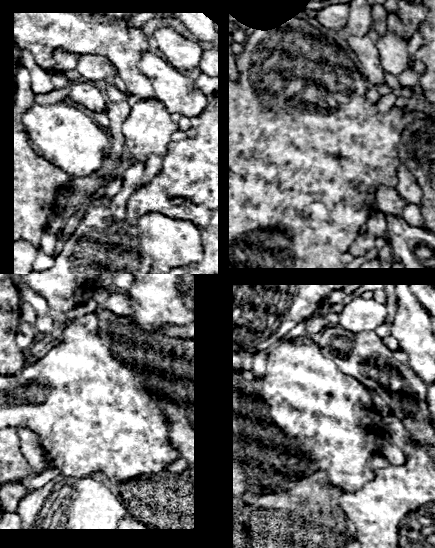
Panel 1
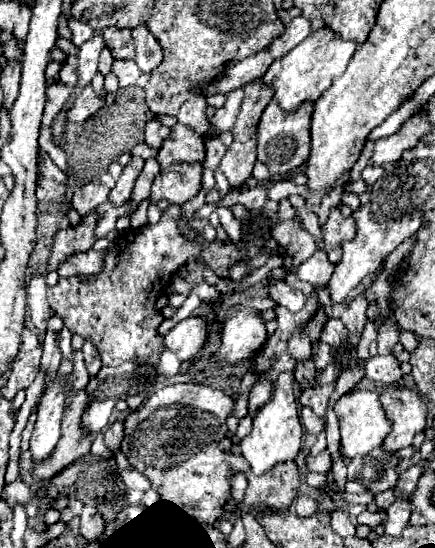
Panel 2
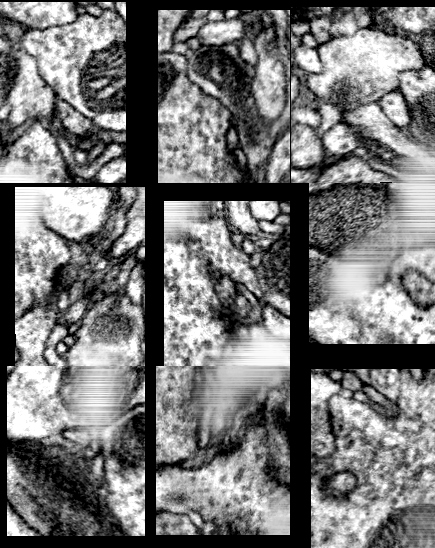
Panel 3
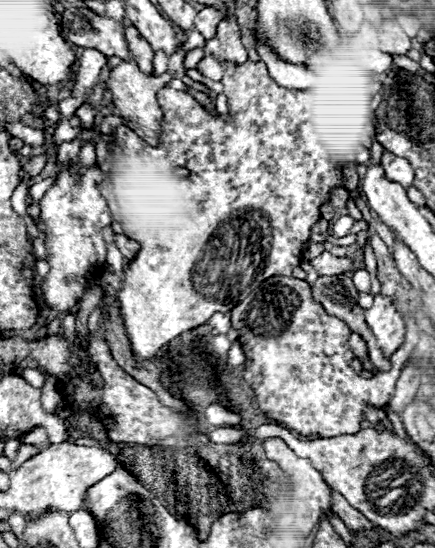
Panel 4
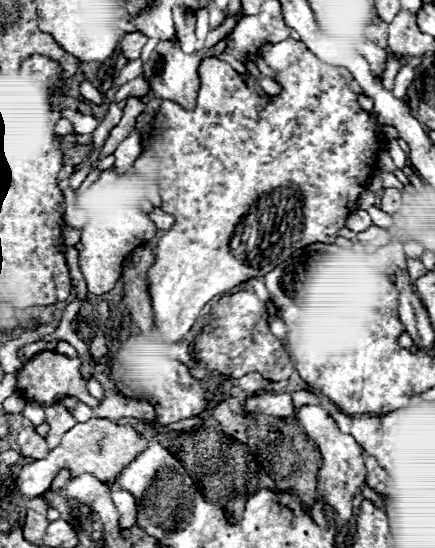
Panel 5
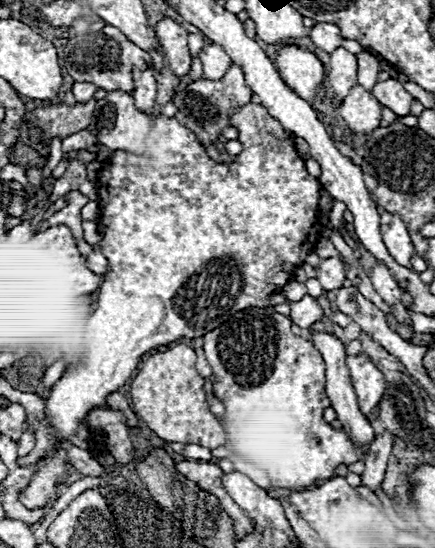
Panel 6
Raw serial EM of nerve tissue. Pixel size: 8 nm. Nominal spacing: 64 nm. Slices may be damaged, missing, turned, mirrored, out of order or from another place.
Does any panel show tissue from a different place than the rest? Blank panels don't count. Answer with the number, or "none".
2

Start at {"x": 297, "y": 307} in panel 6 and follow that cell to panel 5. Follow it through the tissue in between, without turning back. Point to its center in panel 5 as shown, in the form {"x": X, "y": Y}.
{"x": 375, "y": 237}

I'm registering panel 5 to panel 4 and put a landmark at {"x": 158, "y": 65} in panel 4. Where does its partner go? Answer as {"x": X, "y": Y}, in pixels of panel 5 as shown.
{"x": 197, "y": 36}

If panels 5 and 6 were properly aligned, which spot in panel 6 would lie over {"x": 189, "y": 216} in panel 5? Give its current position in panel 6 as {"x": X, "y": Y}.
{"x": 132, "y": 267}

